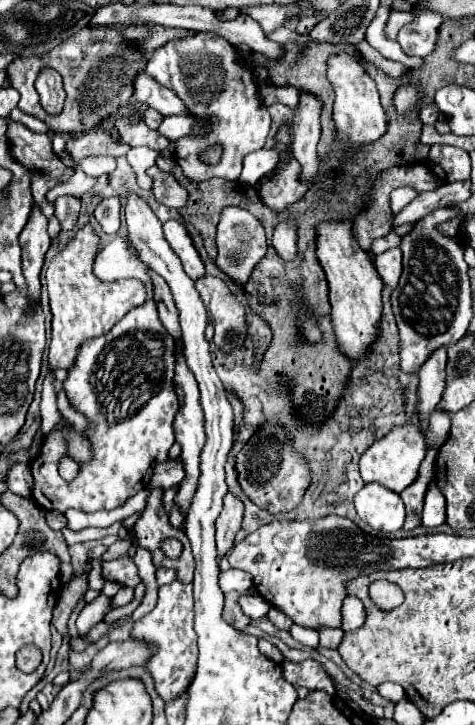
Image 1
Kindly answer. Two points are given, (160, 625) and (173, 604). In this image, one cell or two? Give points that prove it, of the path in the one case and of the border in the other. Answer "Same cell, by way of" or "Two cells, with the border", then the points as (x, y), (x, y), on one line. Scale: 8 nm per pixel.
Same cell, by way of (163, 627), (167, 608)

